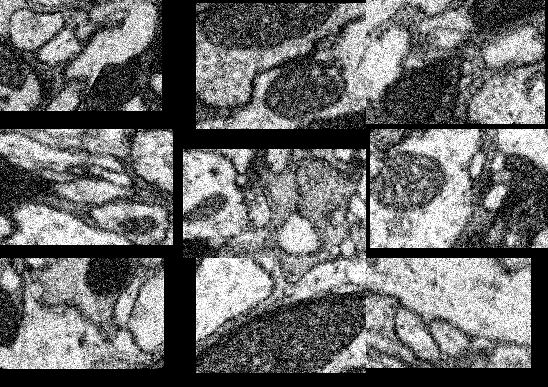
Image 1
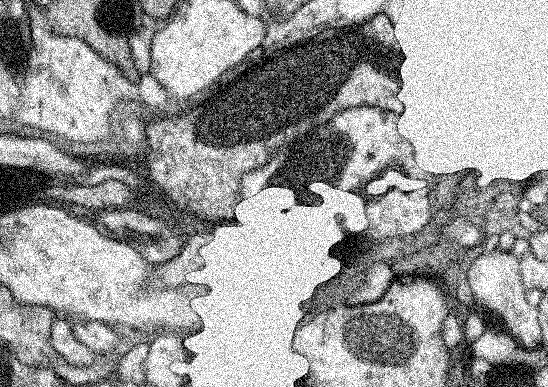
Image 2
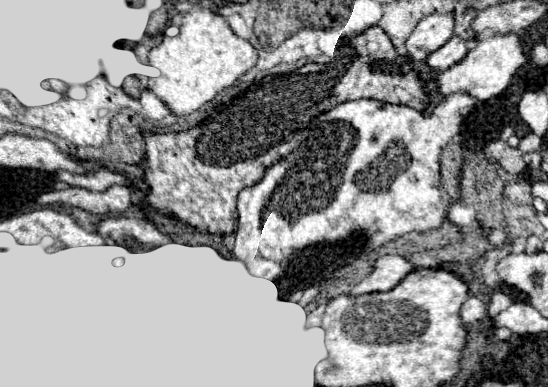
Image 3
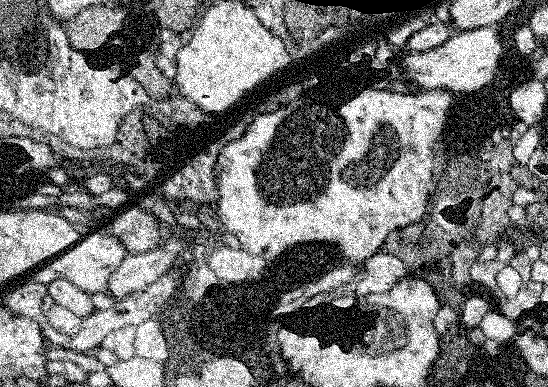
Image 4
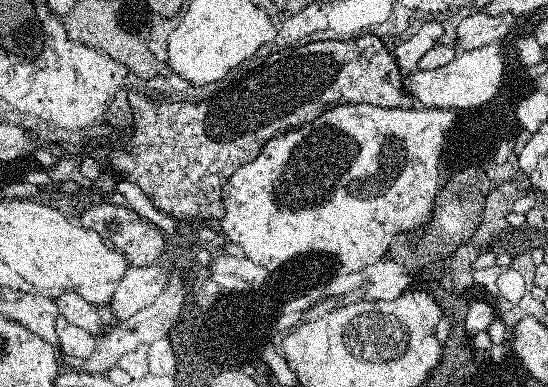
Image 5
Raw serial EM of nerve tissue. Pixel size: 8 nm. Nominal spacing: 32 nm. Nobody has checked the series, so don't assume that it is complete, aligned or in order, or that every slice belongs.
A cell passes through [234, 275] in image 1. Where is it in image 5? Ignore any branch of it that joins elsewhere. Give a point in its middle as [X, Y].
[223, 28]

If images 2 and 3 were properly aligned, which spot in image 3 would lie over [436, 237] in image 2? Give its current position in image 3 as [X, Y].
[460, 235]

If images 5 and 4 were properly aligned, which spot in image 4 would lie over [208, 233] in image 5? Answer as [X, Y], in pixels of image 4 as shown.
[201, 222]

